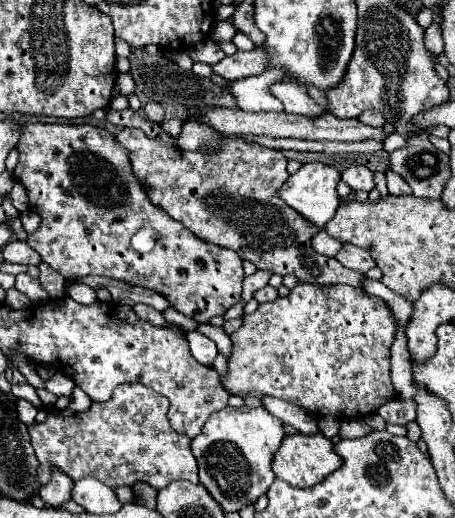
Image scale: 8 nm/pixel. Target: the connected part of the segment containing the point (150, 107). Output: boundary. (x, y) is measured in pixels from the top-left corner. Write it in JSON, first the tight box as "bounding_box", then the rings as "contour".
{"bounding_box":[144,101,164,123],"contour":[[[150,101],[146,107],[144,107],[144,113],[146,117],[152,121],[152,123],[162,123],[164,121],[164,109],[160,103],[156,101]]]}

